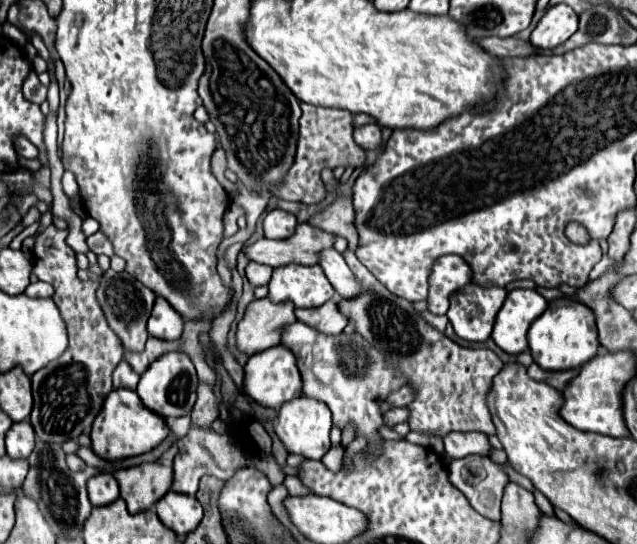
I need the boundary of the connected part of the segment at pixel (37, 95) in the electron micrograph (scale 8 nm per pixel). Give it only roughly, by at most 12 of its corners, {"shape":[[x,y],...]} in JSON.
{"shape":[[32,71],[24,79],[24,97],[36,105],[46,101],[48,87]]}

